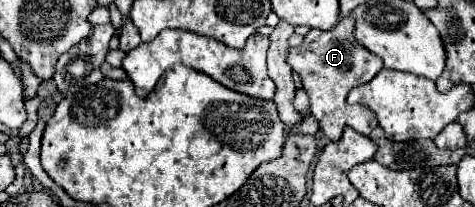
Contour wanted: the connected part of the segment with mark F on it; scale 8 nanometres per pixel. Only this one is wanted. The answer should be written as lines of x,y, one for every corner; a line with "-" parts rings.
347,16
335,28
331,28
327,32
309,30
303,44
297,48
291,48
287,54
291,68
303,80
303,88
311,100
311,112
313,112
315,120
319,122
319,128
331,142
341,138
345,126
351,126
355,132
359,132
363,136
369,136
371,130
377,126
373,112
367,112
363,106
347,106
345,104
345,98
351,88
369,82
383,68
379,56
375,56
373,52
367,52
355,40
353,32
355,32
355,20
351,20
351,16

